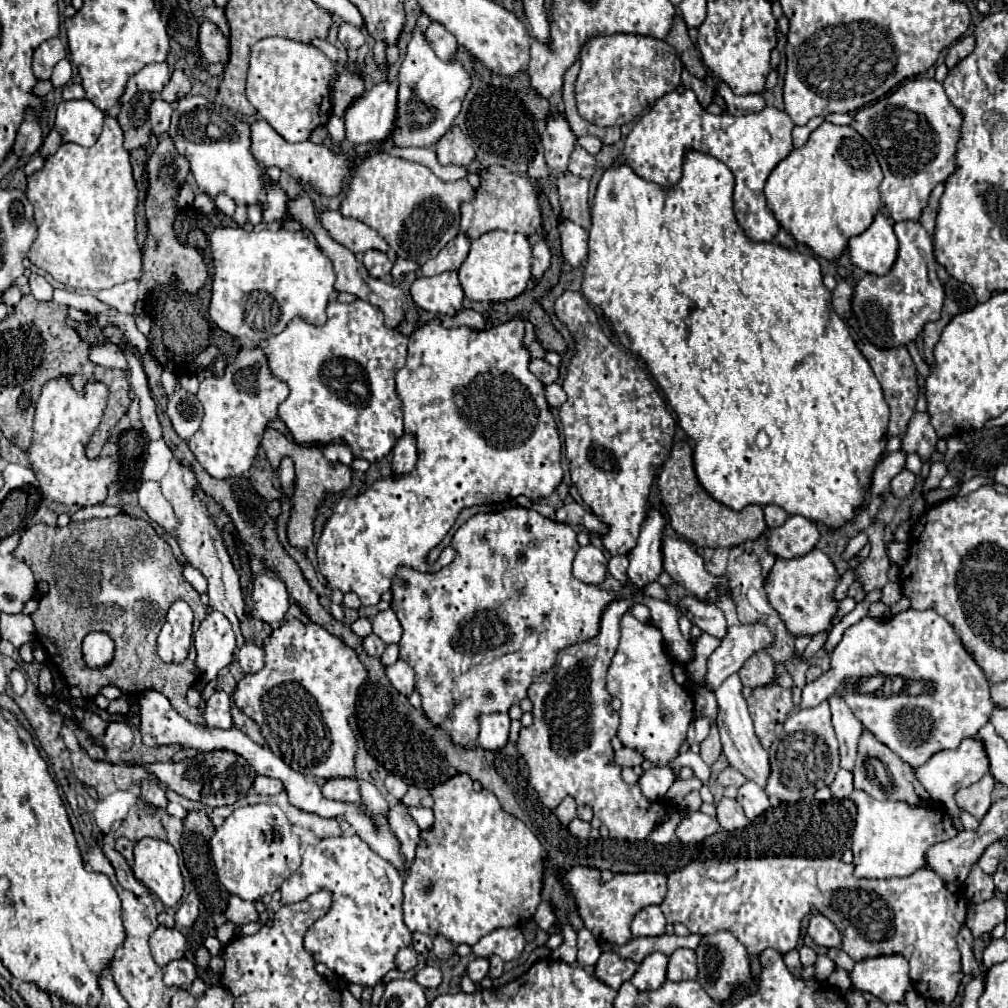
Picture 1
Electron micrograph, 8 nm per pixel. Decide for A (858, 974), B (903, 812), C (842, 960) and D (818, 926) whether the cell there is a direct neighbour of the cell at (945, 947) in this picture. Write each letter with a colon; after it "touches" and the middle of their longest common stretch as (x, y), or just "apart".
A: touches (891, 955)
B: touches (886, 878)
C: touches (848, 954)
D: touches (833, 924)

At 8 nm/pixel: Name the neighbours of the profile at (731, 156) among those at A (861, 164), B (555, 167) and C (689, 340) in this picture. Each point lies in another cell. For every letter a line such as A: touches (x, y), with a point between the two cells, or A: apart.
A: touches (765, 185)
B: apart
C: touches (681, 177)

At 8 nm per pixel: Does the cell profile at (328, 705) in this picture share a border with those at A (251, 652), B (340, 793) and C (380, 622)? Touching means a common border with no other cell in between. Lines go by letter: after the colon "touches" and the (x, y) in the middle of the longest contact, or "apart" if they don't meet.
A: touches (263, 663)
B: touches (339, 776)
C: apart

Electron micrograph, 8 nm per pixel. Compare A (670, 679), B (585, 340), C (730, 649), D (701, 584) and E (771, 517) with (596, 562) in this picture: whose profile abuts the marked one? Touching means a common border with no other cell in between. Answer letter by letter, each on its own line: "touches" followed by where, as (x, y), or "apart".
A: apart
B: touches (604, 551)
C: apart
D: apart
E: apart

